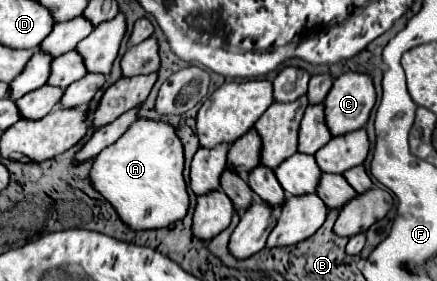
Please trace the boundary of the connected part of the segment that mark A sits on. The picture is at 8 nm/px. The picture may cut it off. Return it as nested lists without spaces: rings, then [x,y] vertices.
[[[136,120],[114,144],[92,162],[90,184],[118,212],[130,230],[158,230],[178,222],[188,212],[188,192],[182,176],[182,142],[166,122]]]

